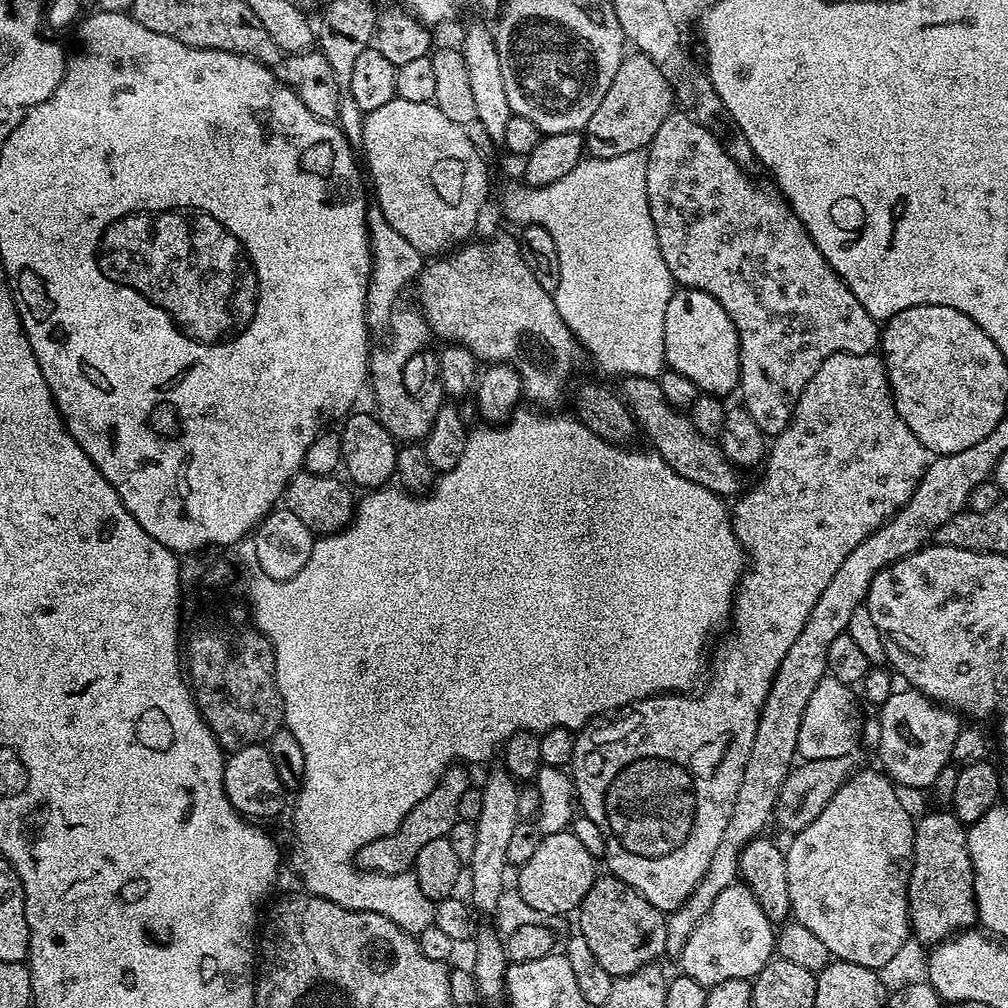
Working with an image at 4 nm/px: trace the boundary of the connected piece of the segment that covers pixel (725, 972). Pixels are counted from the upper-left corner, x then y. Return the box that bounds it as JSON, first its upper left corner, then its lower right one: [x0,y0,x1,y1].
[678,882,775,989]

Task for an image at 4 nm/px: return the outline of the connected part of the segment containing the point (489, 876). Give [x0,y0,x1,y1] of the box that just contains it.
[466,768,520,913]

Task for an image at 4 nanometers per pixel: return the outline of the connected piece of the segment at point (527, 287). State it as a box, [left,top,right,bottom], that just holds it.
[418,235,582,406]

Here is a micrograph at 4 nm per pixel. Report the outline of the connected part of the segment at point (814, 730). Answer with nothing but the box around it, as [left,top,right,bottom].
[796,674,864,761]

